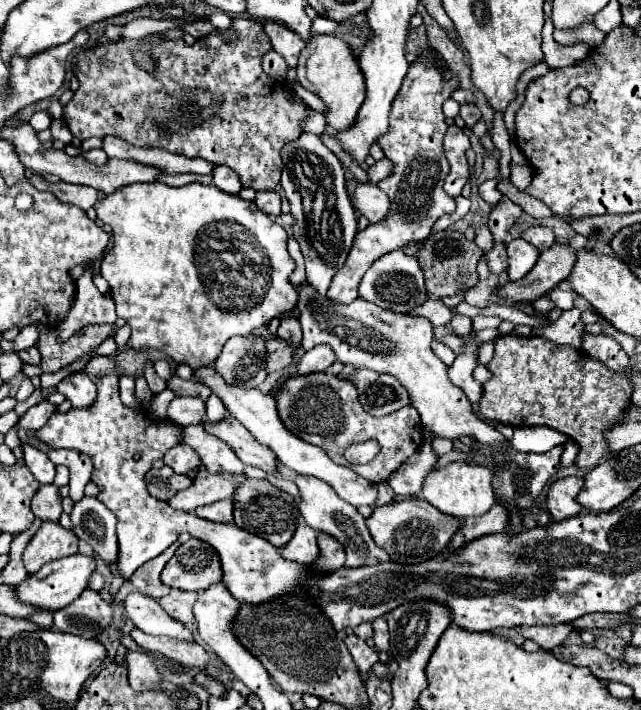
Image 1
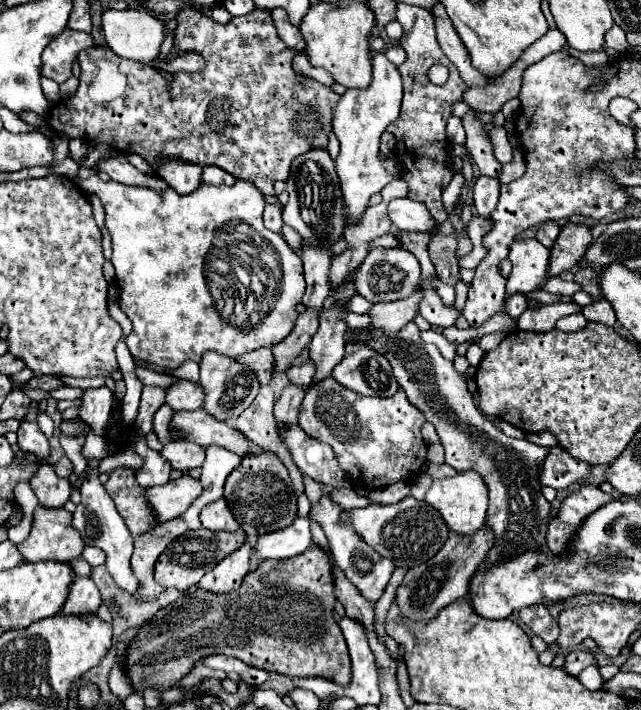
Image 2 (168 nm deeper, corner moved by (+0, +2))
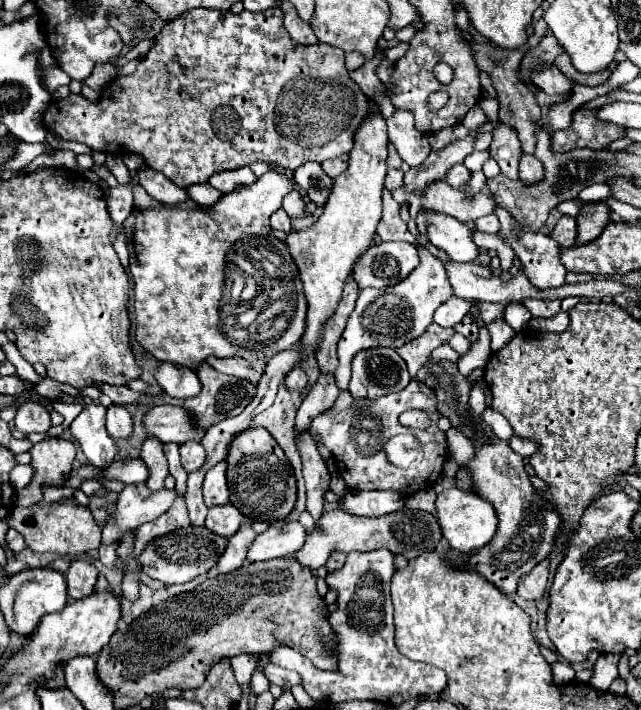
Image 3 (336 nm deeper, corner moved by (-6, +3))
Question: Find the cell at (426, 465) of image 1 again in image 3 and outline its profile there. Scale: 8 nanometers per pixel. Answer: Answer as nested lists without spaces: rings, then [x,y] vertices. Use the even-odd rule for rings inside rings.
[[[348,490],[346,496],[342,498],[342,506],[352,516],[384,516],[394,510],[402,510],[404,500],[396,492],[374,490],[352,494],[352,490]]]

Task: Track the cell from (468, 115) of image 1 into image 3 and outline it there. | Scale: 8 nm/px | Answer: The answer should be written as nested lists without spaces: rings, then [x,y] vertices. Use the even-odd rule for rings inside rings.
[[[498,124],[498,128],[492,134],[494,134],[494,140],[492,140],[492,146],[488,152],[500,164],[502,174],[508,174],[510,178],[518,180],[518,164],[520,164],[520,156],[522,156],[518,136],[514,136],[512,128],[502,126],[502,124]]]

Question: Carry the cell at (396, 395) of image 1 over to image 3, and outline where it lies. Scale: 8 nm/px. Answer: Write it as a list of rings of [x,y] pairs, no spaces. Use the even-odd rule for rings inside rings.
[[[370,348],[366,352],[358,352],[352,360],[350,394],[358,400],[376,400],[380,396],[404,390],[410,380],[406,362],[396,350]]]

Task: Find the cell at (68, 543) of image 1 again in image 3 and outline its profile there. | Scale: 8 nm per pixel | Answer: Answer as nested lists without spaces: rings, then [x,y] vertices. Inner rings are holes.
[[[64,498],[60,502],[54,502],[50,506],[14,506],[10,514],[6,516],[6,522],[10,528],[16,528],[24,540],[26,546],[34,552],[54,552],[60,556],[80,556],[94,552],[100,546],[100,528],[90,512],[88,506],[76,504],[74,498]]]

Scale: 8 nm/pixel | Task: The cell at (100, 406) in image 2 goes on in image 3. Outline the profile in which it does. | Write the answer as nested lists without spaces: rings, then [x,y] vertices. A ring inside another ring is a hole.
[[[110,406],[108,408],[108,414],[106,414],[106,430],[112,438],[122,438],[122,440],[128,440],[134,432],[134,426],[132,426],[132,418],[128,414],[126,408],[122,406]]]

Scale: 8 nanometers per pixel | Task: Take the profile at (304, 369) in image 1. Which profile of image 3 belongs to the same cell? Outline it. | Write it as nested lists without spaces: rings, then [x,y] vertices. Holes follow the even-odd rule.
[[[294,366],[284,378],[284,384],[286,384],[288,390],[304,390],[306,382],[308,382],[308,378],[306,378],[306,374],[300,366]]]

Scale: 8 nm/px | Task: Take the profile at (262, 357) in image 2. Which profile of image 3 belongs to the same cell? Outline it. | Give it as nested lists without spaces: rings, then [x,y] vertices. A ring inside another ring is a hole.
[[[206,358],[206,364],[210,364],[214,370],[222,372],[222,374],[228,374],[228,376],[234,376],[234,378],[240,378],[240,380],[248,380],[252,384],[256,384],[266,368],[264,360],[254,360],[254,362],[248,362],[248,360],[242,360],[242,358]]]

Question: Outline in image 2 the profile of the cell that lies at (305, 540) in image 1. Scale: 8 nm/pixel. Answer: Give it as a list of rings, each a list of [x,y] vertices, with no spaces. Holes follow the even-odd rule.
[[[296,517],[288,529],[268,533],[256,543],[256,557],[260,559],[290,559],[304,553],[312,545],[310,521],[306,517]]]

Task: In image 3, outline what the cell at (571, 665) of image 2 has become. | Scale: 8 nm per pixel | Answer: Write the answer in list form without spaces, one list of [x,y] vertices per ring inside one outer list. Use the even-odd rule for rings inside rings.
[[[556,662],[552,664],[552,676],[554,676],[556,686],[568,684],[574,678],[574,668],[568,662]]]

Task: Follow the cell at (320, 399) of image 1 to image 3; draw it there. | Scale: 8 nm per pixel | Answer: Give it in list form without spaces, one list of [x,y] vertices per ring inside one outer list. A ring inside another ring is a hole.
[[[412,380],[402,392],[384,396],[380,400],[354,400],[350,392],[342,392],[334,408],[330,408],[330,412],[324,412],[322,416],[314,418],[310,426],[310,434],[316,434],[316,432],[320,434],[324,446],[332,452],[338,464],[338,472],[342,474],[350,490],[394,490],[406,498],[418,490],[432,488],[436,480],[442,476],[442,466],[448,458],[448,446],[446,446],[446,432],[438,428],[438,420],[440,420],[440,414],[436,410],[434,390],[418,380]],[[412,408],[420,408],[430,414],[432,426],[426,432],[404,428],[398,422],[398,416]],[[408,430],[416,436],[418,446],[422,450],[422,458],[418,460],[418,466],[414,470],[394,466],[384,452],[384,444],[392,436]],[[380,436],[384,436],[384,442],[376,444],[376,438]]]

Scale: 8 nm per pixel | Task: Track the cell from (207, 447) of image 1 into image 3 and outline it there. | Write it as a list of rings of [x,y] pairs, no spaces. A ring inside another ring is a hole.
[[[226,460],[222,464],[216,464],[210,472],[206,472],[202,482],[202,494],[204,494],[204,504],[208,508],[230,502],[230,492],[226,486]]]

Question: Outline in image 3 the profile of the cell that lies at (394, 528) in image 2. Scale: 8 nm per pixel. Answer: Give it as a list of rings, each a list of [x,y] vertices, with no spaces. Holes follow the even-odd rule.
[[[342,508],[324,512],[322,518],[318,520],[318,528],[308,532],[306,544],[292,554],[294,560],[298,560],[302,566],[310,570],[318,570],[326,560],[330,558],[332,552],[372,552],[378,548],[388,548],[394,554],[402,554],[408,560],[414,556],[420,556],[424,552],[436,550],[442,542],[442,534],[438,532],[438,520],[436,516],[428,512],[418,512],[418,510],[398,510],[386,516],[378,518],[358,518],[358,516],[346,516]]]

